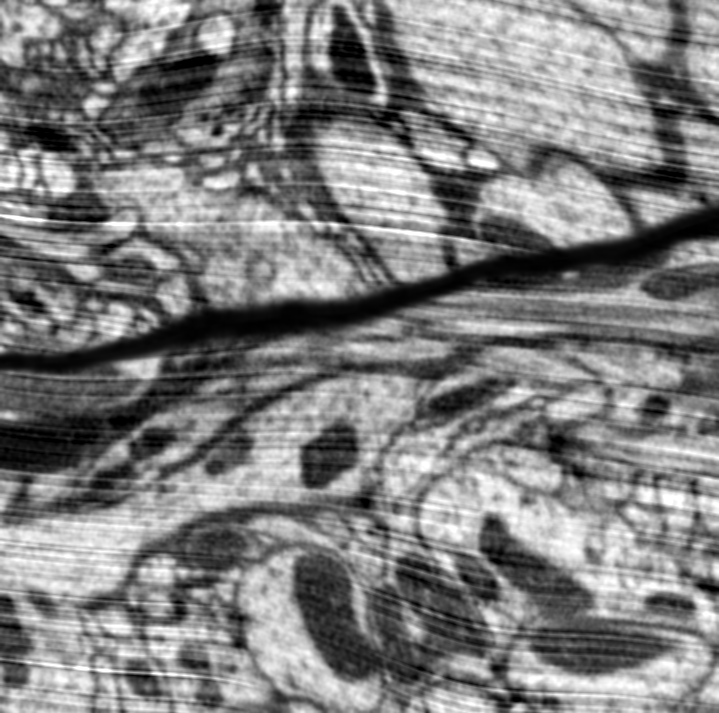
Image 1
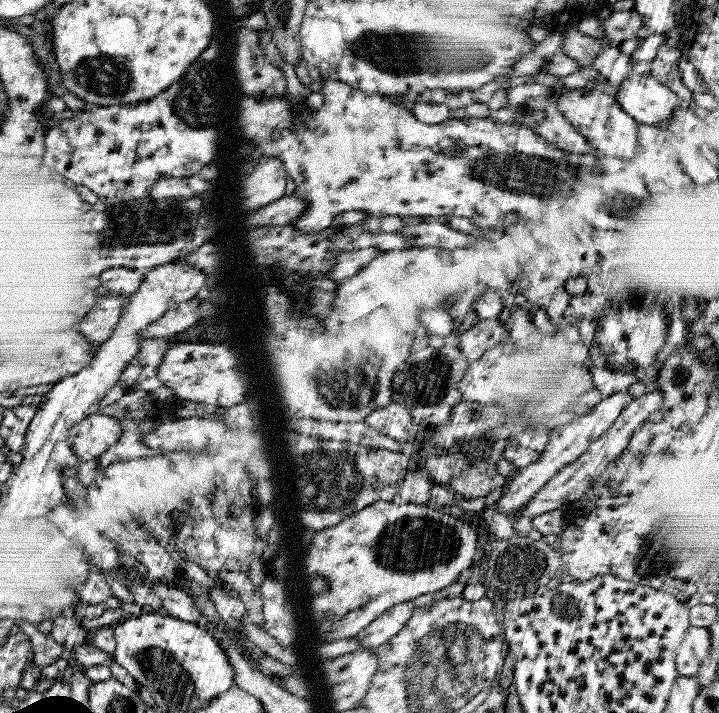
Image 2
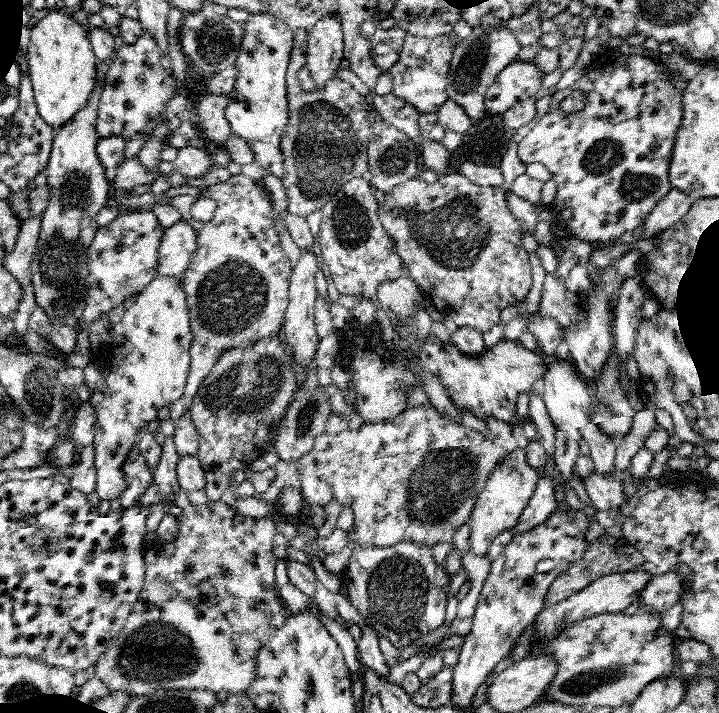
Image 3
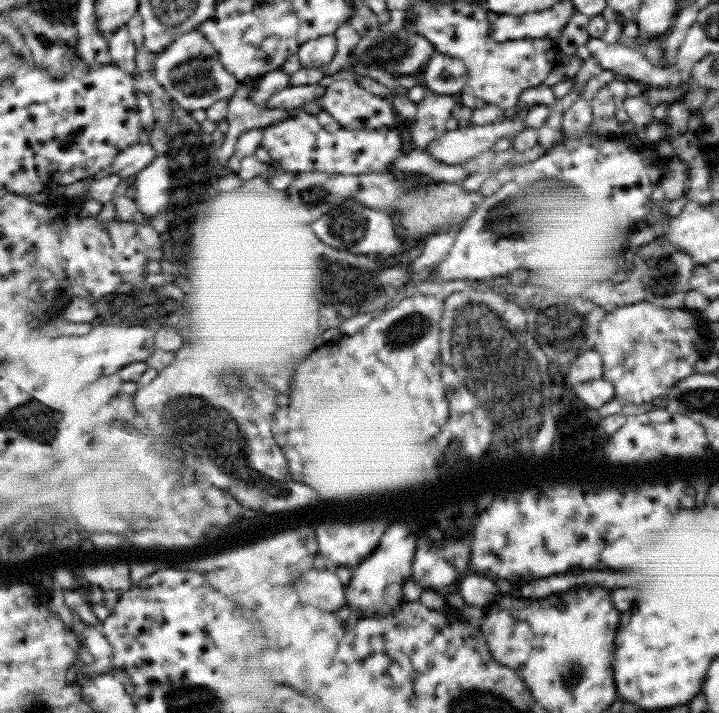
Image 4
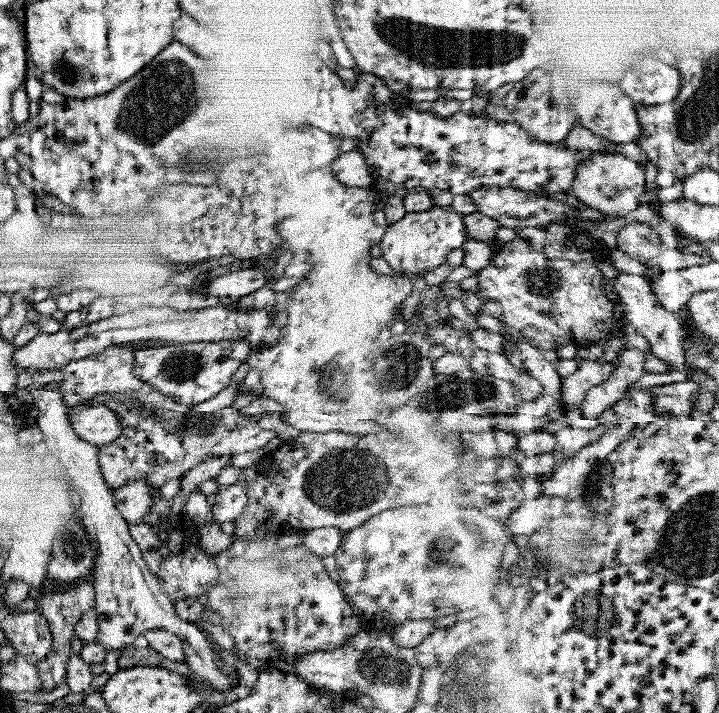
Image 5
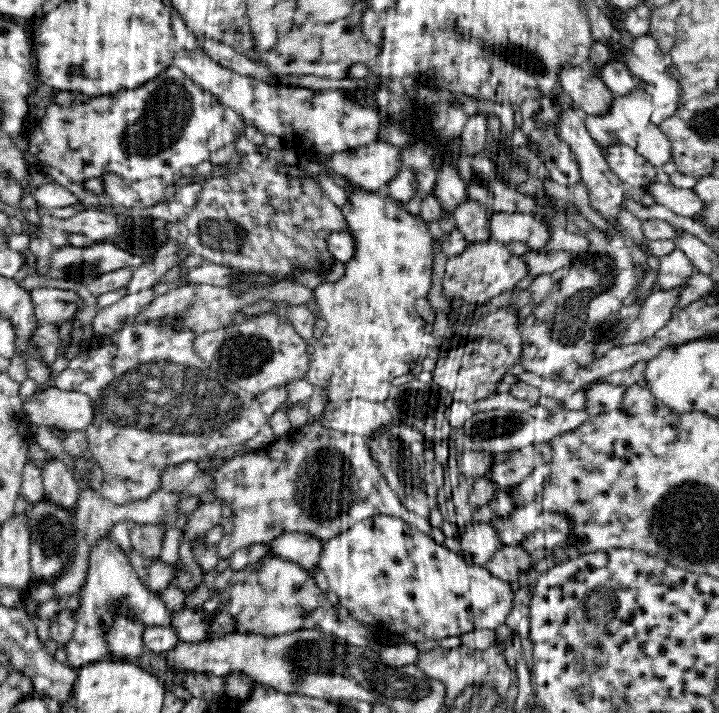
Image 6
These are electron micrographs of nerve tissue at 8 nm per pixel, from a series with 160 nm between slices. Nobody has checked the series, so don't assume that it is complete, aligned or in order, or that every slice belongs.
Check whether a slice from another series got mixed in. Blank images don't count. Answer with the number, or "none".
1

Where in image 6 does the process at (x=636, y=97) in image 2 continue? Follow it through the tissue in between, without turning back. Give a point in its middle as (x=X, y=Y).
(x=593, y=96)

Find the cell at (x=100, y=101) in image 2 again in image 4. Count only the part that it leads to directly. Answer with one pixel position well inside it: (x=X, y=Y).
(x=663, y=643)

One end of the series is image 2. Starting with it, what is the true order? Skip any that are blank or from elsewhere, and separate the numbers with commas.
2, 5, 6, 3, 4

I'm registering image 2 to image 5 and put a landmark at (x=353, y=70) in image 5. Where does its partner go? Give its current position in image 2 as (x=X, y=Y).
(x=331, y=91)

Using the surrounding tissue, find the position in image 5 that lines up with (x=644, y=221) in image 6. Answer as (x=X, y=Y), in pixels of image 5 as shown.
(x=620, y=237)

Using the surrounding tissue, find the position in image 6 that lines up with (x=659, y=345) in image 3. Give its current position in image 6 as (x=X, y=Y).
(x=315, y=59)

